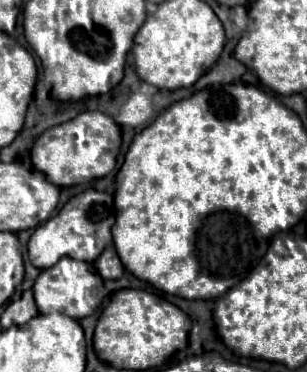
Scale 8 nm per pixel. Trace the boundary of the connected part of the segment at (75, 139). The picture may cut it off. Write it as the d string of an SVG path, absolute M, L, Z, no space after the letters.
M85 111L75 119L41 133L31 149L31 161L37 171L45 173L57 187L71 187L101 179L115 169L117 155L121 151L121 131L113 117L101 111Z

